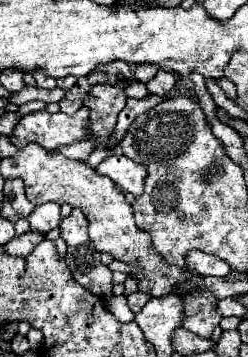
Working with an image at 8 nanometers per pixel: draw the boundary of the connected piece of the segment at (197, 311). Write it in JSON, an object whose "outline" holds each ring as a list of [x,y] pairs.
{"outline":[[[203,290],[203,292],[187,292],[183,296],[183,328],[189,332],[201,336],[201,338],[211,338],[213,328],[221,322],[221,314],[217,312],[217,298]]]}

